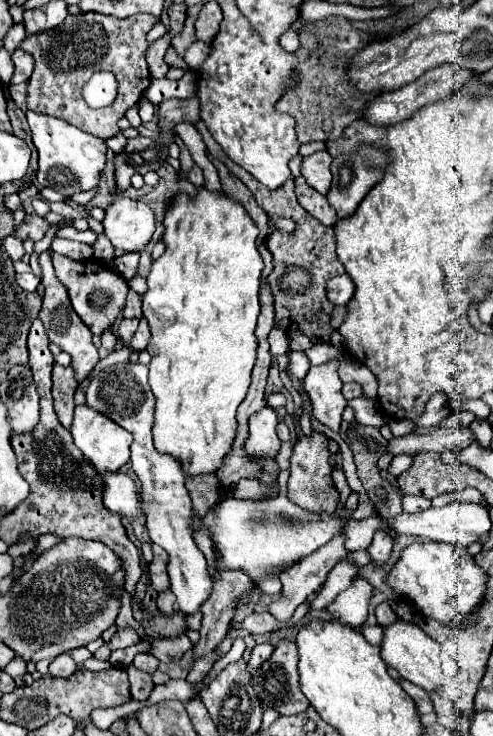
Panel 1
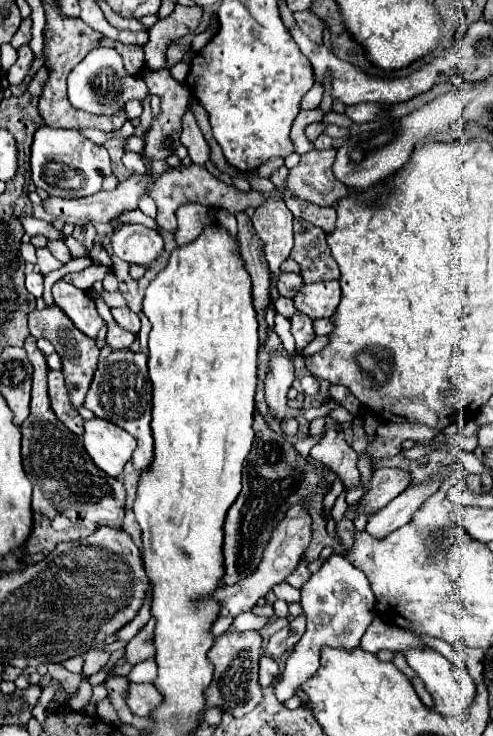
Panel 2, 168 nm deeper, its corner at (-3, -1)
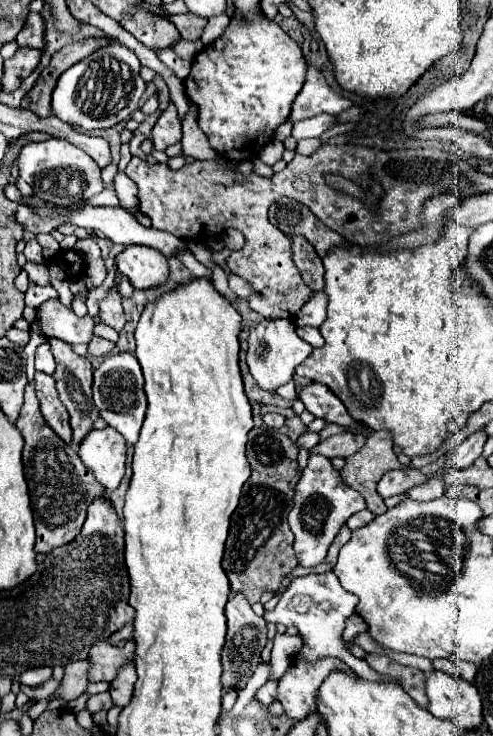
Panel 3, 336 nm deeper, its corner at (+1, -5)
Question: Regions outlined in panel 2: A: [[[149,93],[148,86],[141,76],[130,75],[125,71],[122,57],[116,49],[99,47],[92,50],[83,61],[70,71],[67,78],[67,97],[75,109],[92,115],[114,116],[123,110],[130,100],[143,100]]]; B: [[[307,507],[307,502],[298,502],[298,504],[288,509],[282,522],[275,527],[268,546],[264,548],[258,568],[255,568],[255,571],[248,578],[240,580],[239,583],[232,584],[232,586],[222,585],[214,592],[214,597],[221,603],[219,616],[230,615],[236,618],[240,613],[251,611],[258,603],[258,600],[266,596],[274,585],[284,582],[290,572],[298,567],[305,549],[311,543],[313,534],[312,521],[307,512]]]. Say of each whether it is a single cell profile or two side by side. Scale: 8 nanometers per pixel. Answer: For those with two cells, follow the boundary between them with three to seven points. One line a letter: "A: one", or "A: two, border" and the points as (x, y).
A: one
B: one

